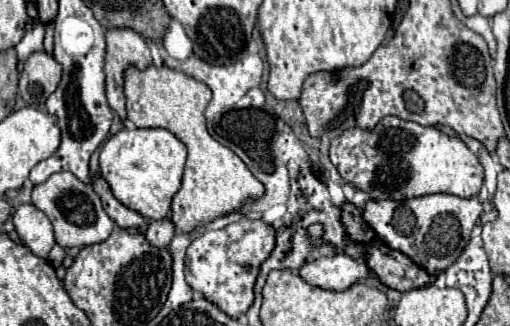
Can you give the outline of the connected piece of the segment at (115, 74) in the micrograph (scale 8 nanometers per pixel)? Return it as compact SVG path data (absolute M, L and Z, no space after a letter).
M112 28L106 32L106 96L110 108L126 120L124 72L128 68L144 70L152 64L146 40L130 28Z

